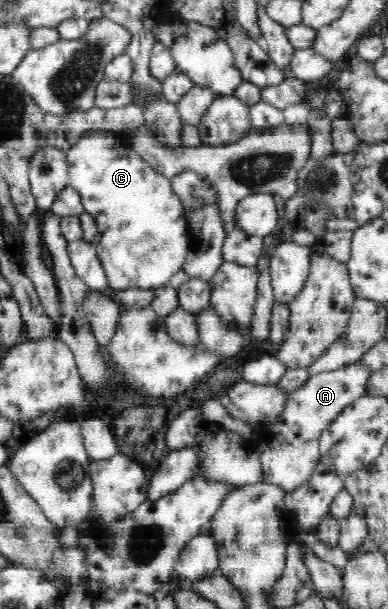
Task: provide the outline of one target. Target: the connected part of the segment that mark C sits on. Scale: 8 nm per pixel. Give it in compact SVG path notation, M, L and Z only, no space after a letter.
M107 134L81 137L65 156L70 186L81 194L85 213L90 214L99 227L98 234L90 243L97 252L108 289L113 293L158 289L183 270L189 251L189 237L180 201L174 196L169 180L152 172L128 146L120 144L120 148L116 148L116 140L108 138Z

